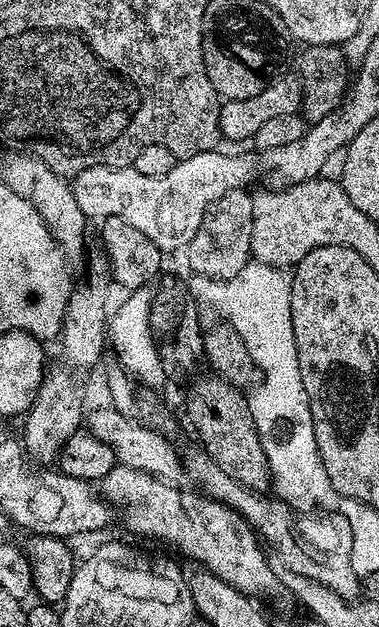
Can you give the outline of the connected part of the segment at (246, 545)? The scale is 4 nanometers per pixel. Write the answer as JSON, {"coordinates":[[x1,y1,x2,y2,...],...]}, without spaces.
{"coordinates":[[116,464,115,469,103,477,101,493,104,498,112,502,120,501,127,508,123,521,129,532,164,541,180,549,185,556,192,557,199,564,196,566,217,575,246,597,284,596,280,574,271,570,252,527,235,510,206,496,186,493,179,487,178,484,149,475,144,469,130,469,127,465]]}

